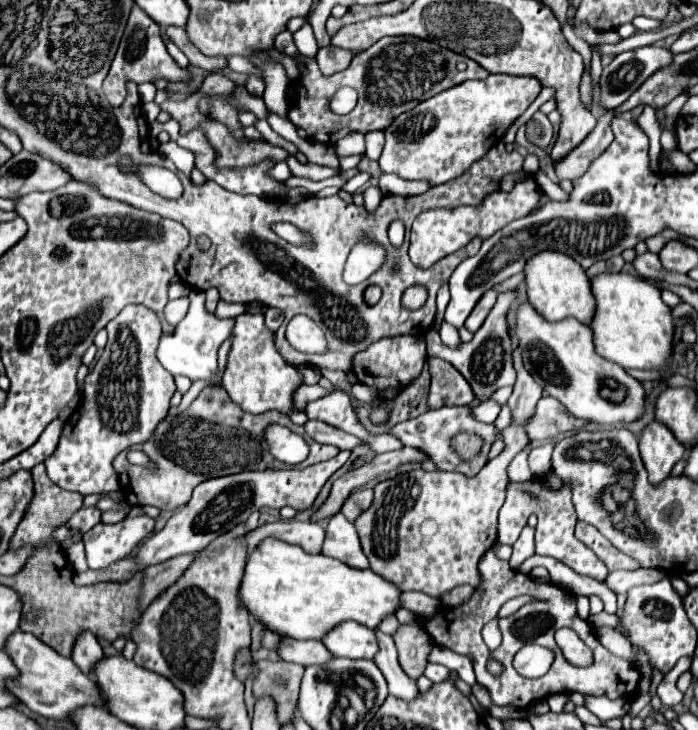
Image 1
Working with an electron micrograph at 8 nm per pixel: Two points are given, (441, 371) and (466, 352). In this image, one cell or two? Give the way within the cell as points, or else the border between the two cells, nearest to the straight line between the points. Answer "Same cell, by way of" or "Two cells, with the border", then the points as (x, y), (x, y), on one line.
Two cells, with the border (427, 357), (441, 358), (452, 364), (472, 387), (475, 399)

